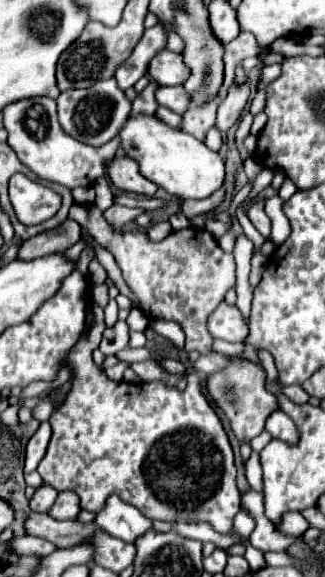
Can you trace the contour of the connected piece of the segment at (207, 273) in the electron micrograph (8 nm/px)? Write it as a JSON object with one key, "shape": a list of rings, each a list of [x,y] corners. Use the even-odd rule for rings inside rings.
{"shape":[[[74,204],[70,208],[70,218],[88,228],[94,240],[114,254],[124,282],[140,300],[140,310],[146,316],[178,322],[186,334],[186,350],[198,350],[202,356],[214,352],[214,338],[206,328],[206,322],[224,300],[224,294],[236,284],[236,266],[232,254],[226,254],[206,228],[188,226],[170,232],[162,242],[150,242],[140,230],[108,234],[108,224],[102,218],[102,212],[92,204]]]}

